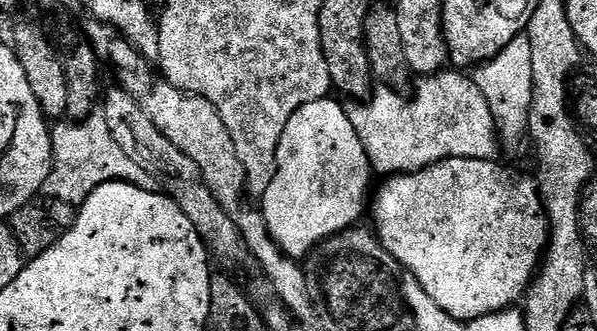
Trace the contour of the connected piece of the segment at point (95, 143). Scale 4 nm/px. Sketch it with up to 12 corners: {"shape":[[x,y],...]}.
{"shape":[[103,115],[51,127],[45,191],[80,206],[144,173]]}

